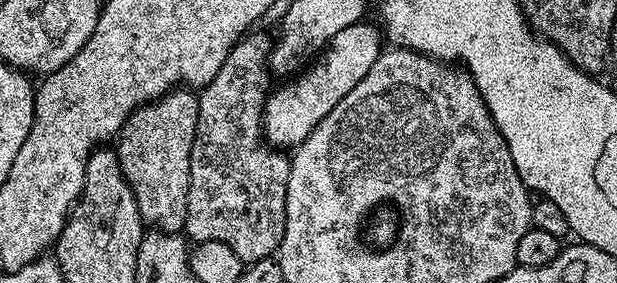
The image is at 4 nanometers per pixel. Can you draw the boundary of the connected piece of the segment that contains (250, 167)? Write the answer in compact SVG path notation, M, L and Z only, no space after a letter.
M254 33L244 35L233 45L214 81L199 92L198 125L190 153L190 193L183 234L189 235L193 244L207 239L222 241L245 265L273 258L279 252L286 225L286 185L292 165L289 156L269 145L262 134L264 103L270 94L269 48L269 37Z

